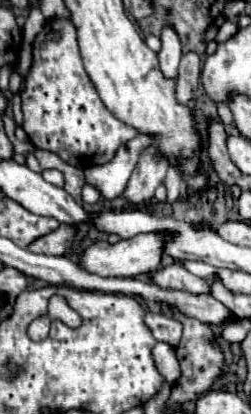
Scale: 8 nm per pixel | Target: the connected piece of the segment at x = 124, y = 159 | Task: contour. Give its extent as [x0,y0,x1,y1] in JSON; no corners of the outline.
[85,133,155,199]

